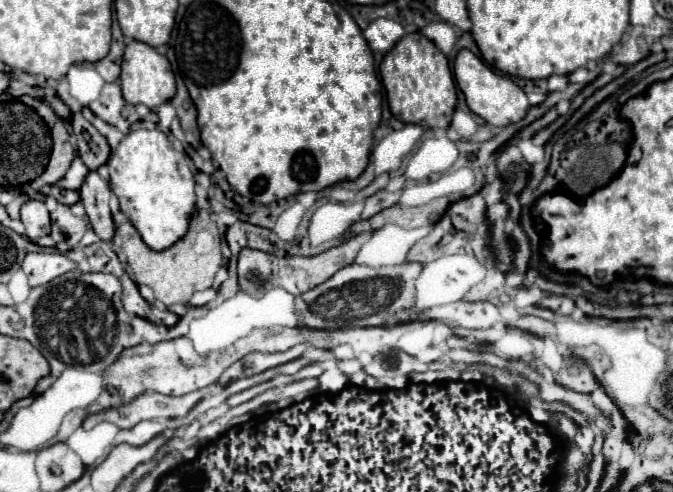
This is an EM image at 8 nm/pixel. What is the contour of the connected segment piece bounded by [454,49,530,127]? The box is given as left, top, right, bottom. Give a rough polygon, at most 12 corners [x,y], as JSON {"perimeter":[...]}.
{"perimeter":[[462,49],[454,77],[488,125],[522,121],[526,93]]}

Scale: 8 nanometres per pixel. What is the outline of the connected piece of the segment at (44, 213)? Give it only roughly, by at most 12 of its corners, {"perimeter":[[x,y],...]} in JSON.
{"perimeter":[[42,201],[22,205],[28,239],[50,233],[50,213]]}

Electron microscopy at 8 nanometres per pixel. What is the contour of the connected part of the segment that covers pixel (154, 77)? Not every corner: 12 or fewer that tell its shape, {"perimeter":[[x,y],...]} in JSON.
{"perimeter":[[142,41],[126,45],[120,81],[132,105],[176,95],[170,61]]}

